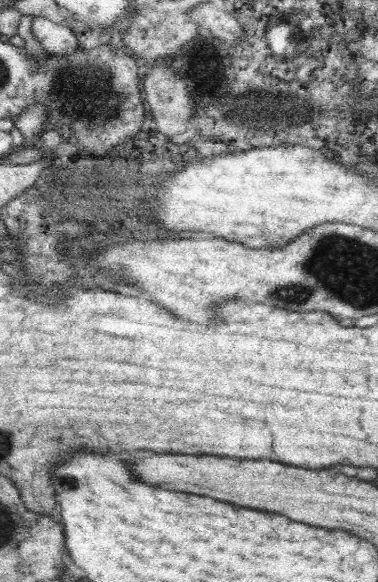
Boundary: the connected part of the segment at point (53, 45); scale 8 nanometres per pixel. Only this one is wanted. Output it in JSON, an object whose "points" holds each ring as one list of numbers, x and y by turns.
{"points":[[43,16,34,17,32,32,49,54,68,54,78,45,69,26,50,22]]}

